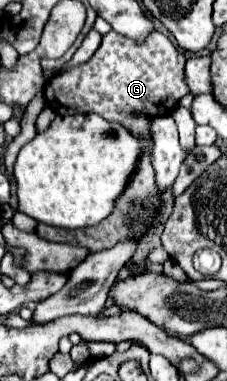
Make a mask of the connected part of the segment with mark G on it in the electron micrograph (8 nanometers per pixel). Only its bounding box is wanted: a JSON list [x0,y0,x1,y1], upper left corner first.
[45,32,189,134]

